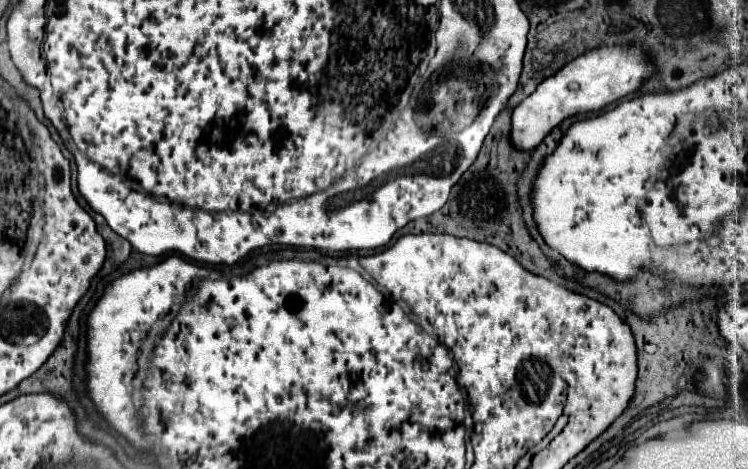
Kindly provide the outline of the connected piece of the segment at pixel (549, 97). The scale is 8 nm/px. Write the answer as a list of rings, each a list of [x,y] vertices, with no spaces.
[[[604,46],[584,56],[572,60],[564,70],[556,72],[554,76],[546,78],[516,110],[512,112],[512,130],[510,140],[516,150],[534,150],[542,138],[558,126],[564,118],[600,110],[622,96],[640,88],[642,80],[652,74],[652,64],[640,58],[640,50],[628,50],[624,46]]]

